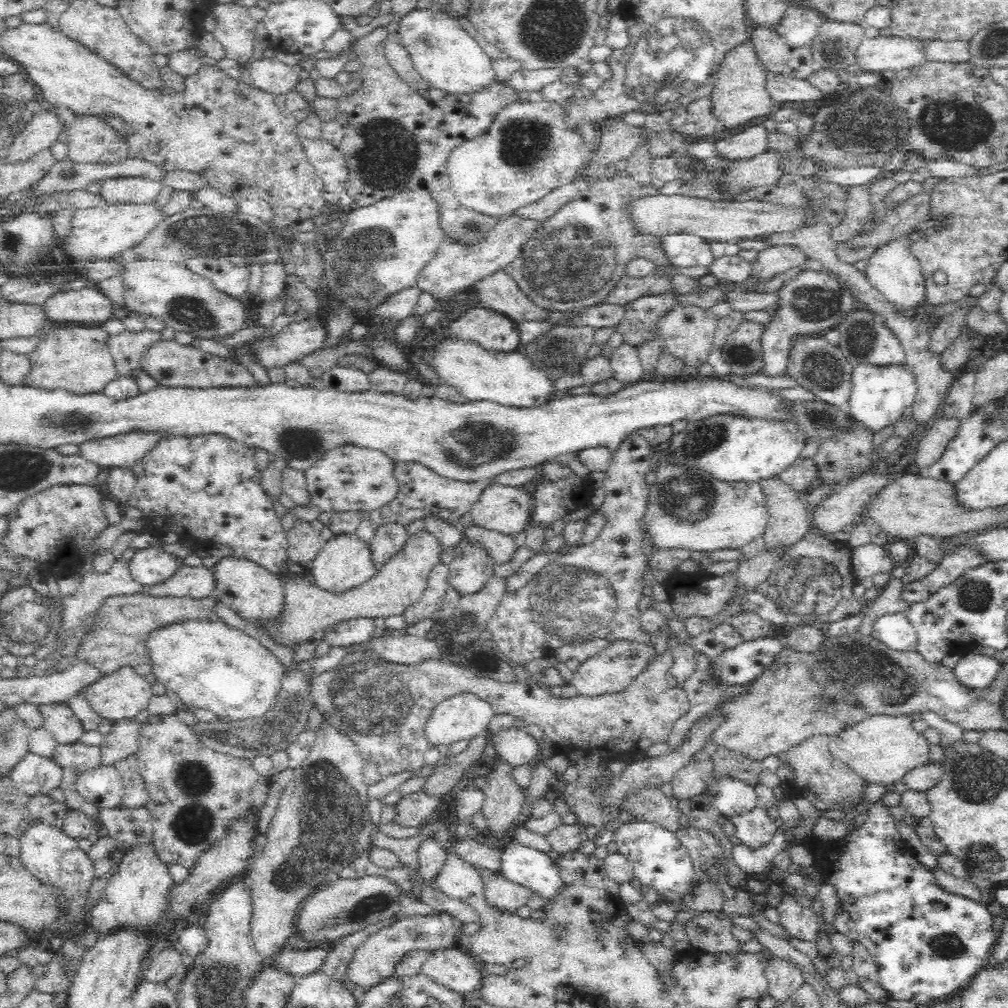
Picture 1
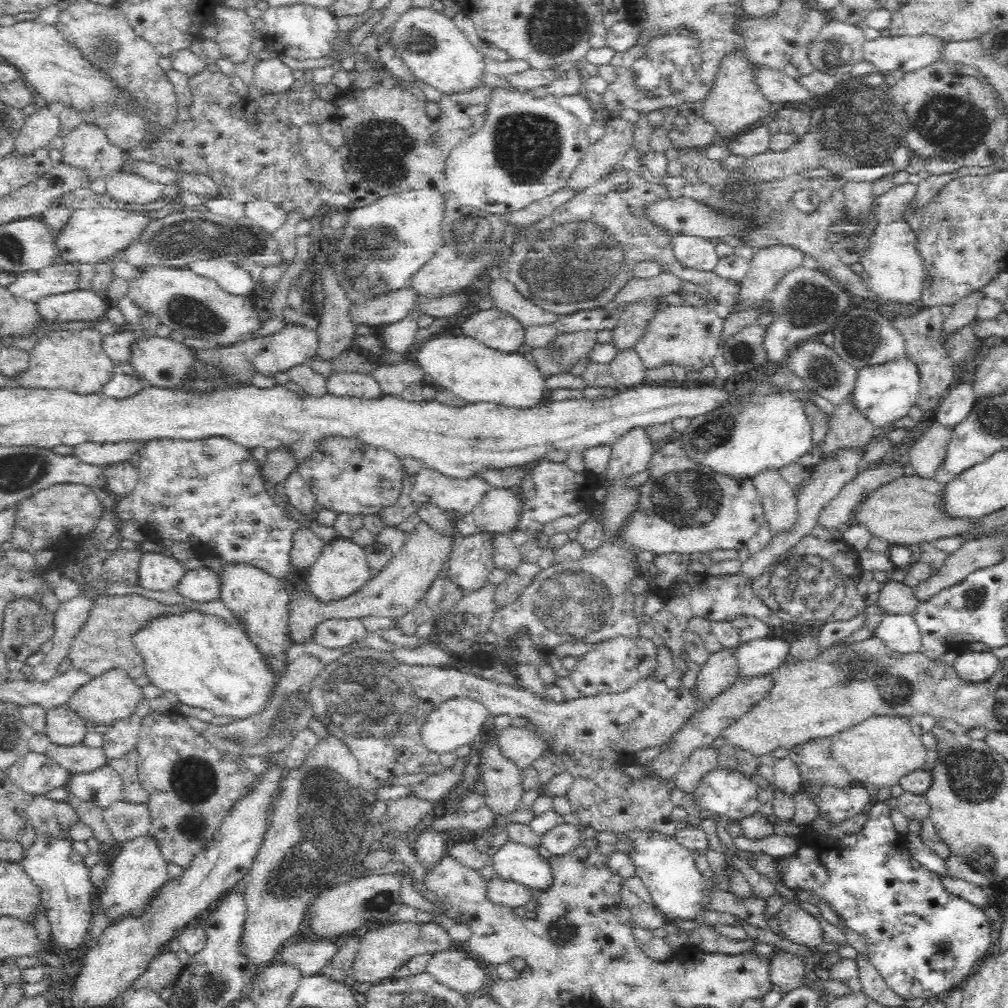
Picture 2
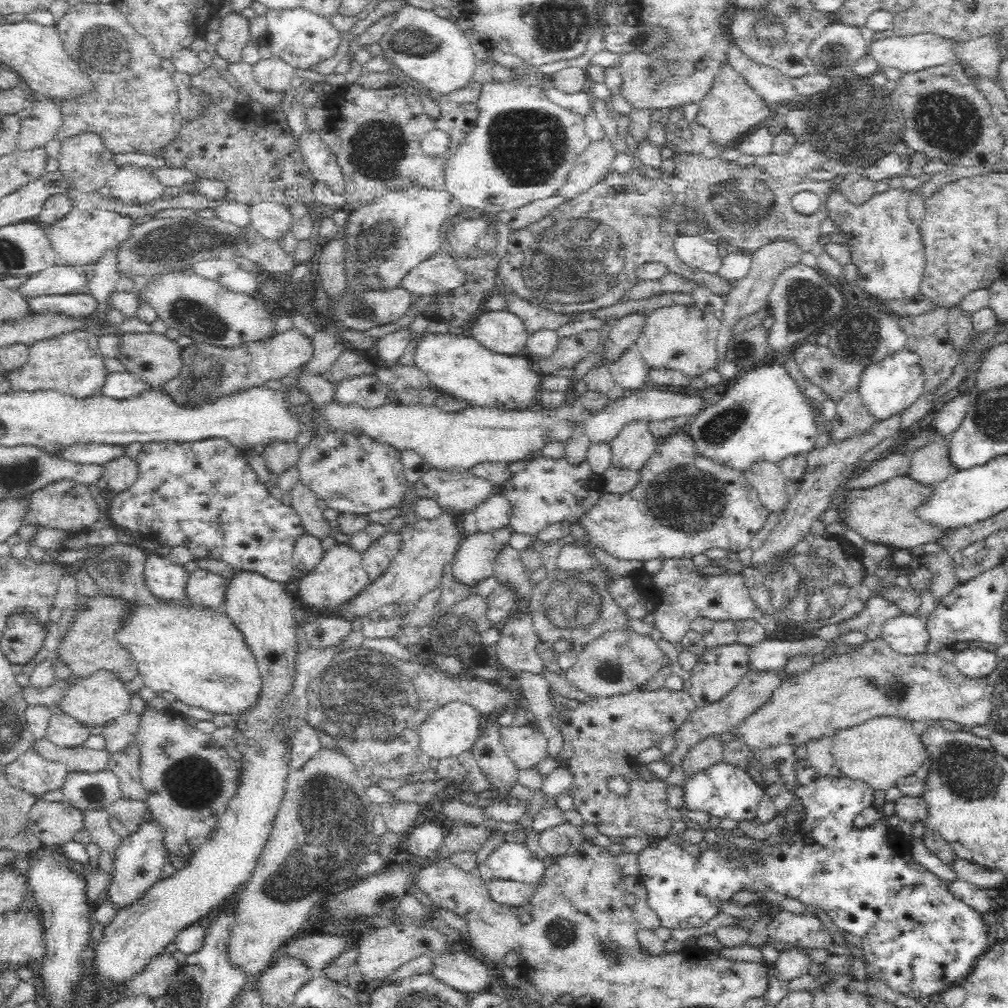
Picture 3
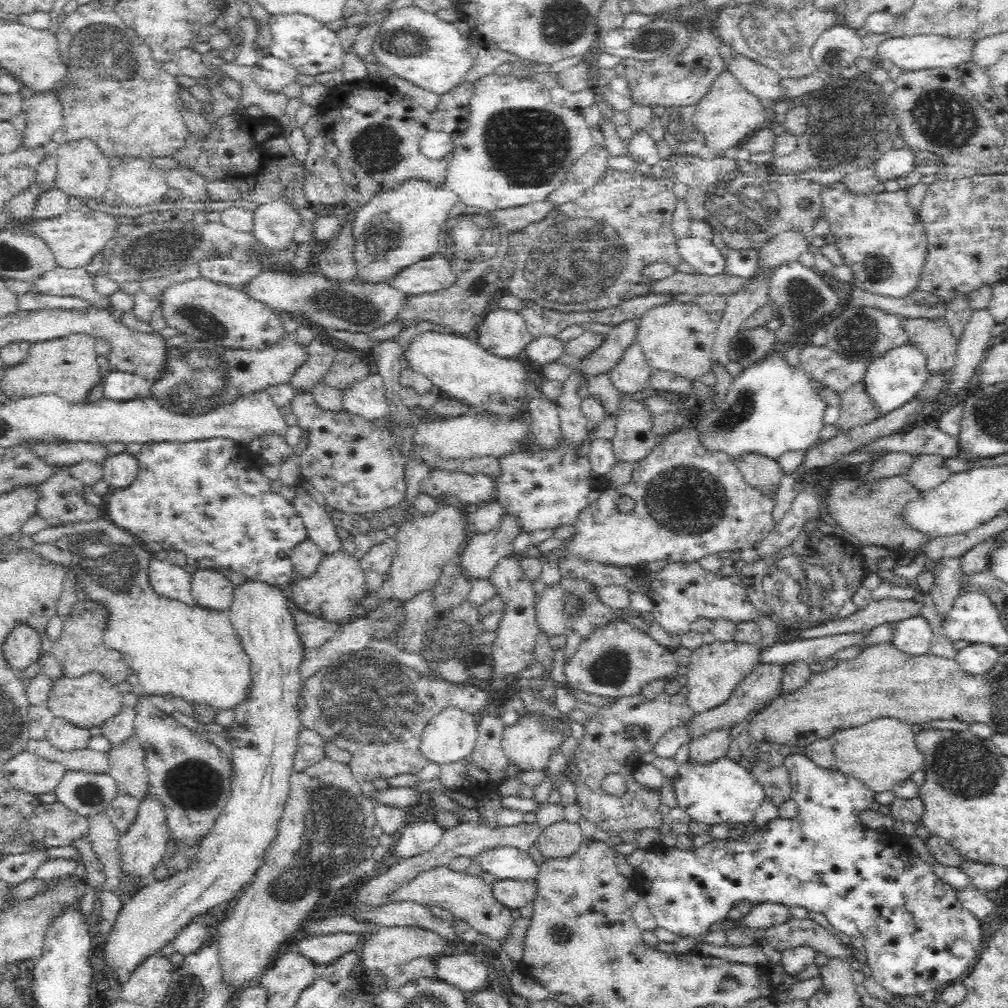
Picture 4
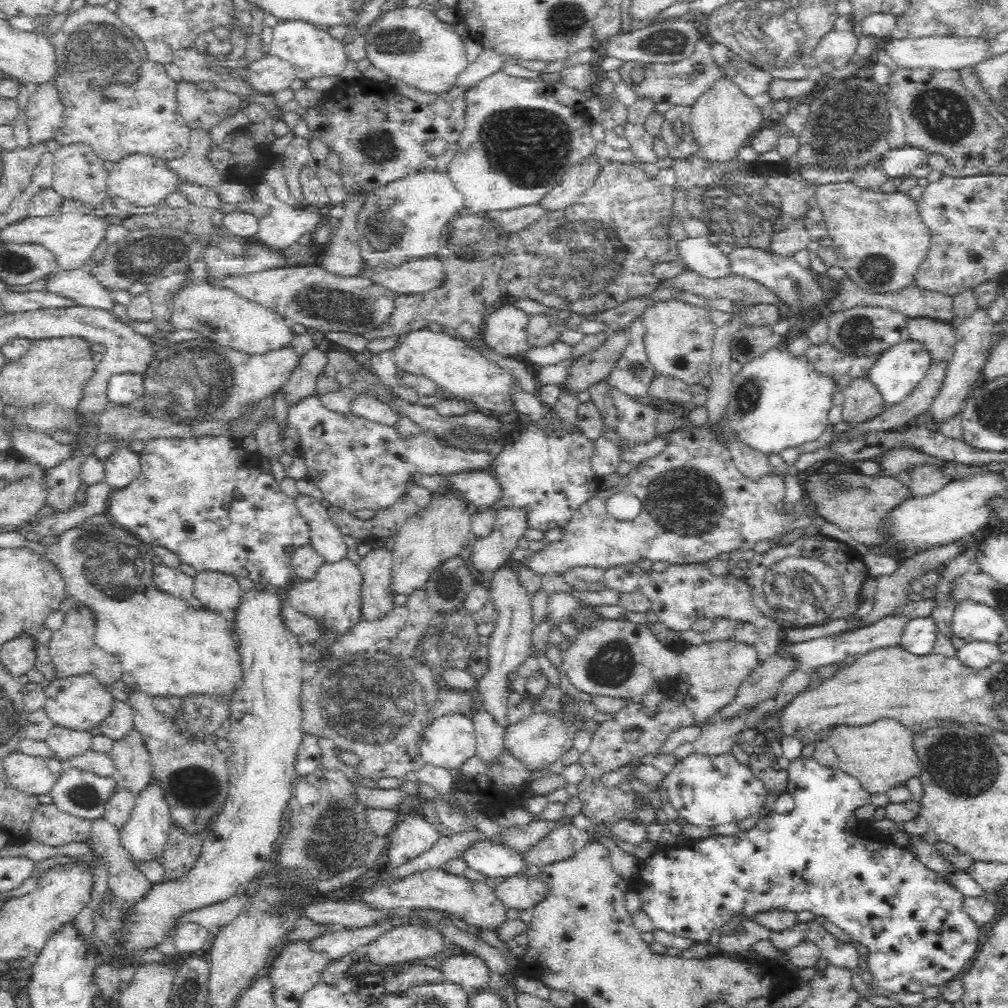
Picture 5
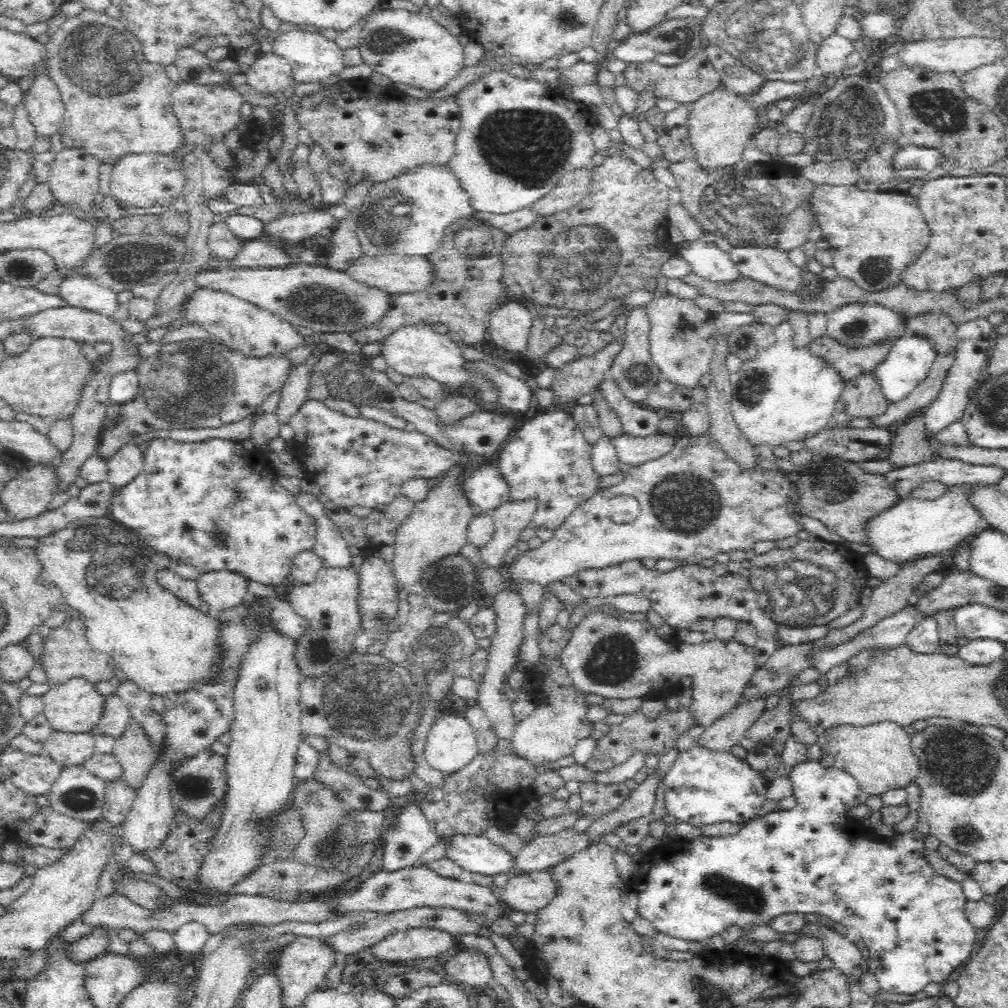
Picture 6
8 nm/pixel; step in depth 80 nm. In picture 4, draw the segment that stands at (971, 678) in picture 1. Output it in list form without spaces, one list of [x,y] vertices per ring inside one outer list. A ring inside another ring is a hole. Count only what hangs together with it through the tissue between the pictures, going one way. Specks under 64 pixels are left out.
[[[978,643],[960,649],[954,659],[967,675],[978,676],[992,670],[1000,655],[991,645]]]

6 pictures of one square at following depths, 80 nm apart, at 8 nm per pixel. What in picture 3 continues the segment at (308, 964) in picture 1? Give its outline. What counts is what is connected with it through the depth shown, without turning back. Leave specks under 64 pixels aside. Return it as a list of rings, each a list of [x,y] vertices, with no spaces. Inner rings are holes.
[[[311,934],[297,941],[286,944],[284,952],[287,958],[298,960],[311,974],[314,970],[324,970],[348,947],[348,942],[337,934]]]

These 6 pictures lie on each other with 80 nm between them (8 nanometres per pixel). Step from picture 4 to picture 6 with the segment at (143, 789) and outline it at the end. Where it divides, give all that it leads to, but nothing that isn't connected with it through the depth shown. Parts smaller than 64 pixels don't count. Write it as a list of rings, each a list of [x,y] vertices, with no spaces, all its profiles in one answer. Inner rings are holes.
[[[134,720],[129,722],[126,732],[120,738],[115,739],[112,755],[114,755],[114,758],[116,758],[122,769],[116,780],[122,781],[135,791],[140,790],[142,783],[155,766],[154,751],[150,750],[150,743],[148,743],[146,735],[143,734],[142,729],[138,727],[138,724]]]

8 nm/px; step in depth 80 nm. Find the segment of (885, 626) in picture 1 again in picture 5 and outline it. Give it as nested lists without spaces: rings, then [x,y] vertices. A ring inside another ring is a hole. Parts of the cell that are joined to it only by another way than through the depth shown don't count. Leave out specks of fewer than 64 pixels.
[[[931,617],[914,618],[902,624],[898,645],[914,656],[932,653],[937,626]]]

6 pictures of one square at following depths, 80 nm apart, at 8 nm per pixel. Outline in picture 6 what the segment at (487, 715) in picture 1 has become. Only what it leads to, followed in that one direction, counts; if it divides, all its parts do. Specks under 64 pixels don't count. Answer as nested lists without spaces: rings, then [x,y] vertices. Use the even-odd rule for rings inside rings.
[[[463,713],[441,714],[427,733],[423,756],[444,775],[460,770],[477,755],[477,738]]]

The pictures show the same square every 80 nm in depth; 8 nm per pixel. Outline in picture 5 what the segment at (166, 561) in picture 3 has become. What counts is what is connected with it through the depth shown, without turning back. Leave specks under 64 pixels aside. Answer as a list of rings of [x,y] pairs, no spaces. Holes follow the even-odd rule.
[[[161,564],[152,566],[152,580],[158,591],[180,599],[194,608],[202,607],[193,595],[193,578],[184,574],[178,567]]]

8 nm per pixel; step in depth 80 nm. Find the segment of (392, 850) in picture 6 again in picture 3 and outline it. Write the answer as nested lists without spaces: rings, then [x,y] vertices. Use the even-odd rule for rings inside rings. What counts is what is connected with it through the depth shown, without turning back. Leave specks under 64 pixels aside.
[[[424,822],[409,832],[408,851],[423,859],[438,856],[438,850],[442,848],[445,836],[445,829],[438,828],[434,823]]]

